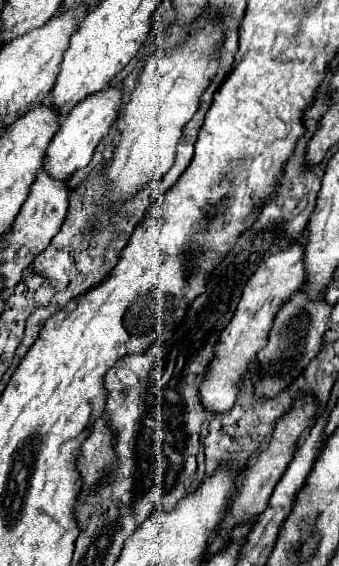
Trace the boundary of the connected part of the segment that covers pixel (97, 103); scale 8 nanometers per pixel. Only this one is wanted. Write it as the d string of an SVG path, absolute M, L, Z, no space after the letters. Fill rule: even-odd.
M123 86L103 88L103 92L95 92L95 96L89 96L87 100L83 100L83 104L77 104L69 112L69 116L63 120L61 130L51 140L51 144L47 148L47 160L45 160L43 168L51 176L63 178L63 180L69 178L75 170L85 168L91 162L97 144L109 134L113 122L119 116L121 106L123 106Z

